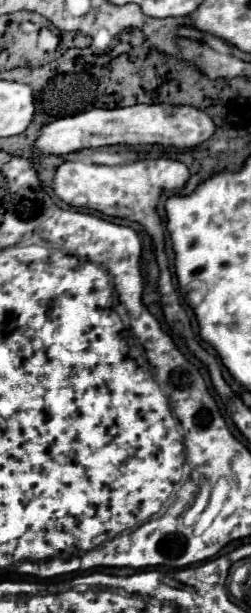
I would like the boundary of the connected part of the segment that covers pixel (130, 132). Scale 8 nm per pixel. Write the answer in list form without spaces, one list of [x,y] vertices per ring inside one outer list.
[[[132,105],[122,109],[92,109],[78,113],[76,117],[62,117],[46,125],[34,143],[40,156],[66,155],[88,147],[102,145],[170,145],[170,147],[194,147],[206,141],[216,131],[214,121],[192,105]]]

